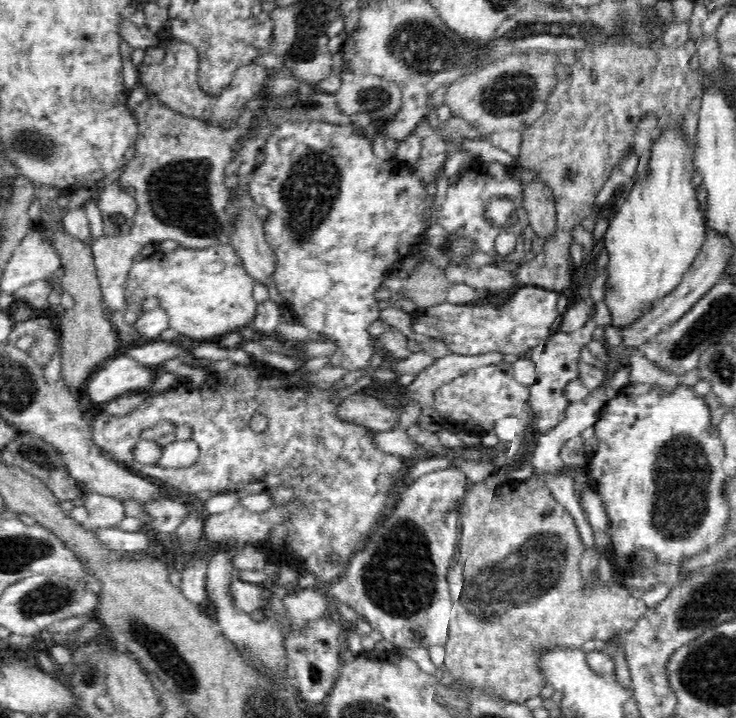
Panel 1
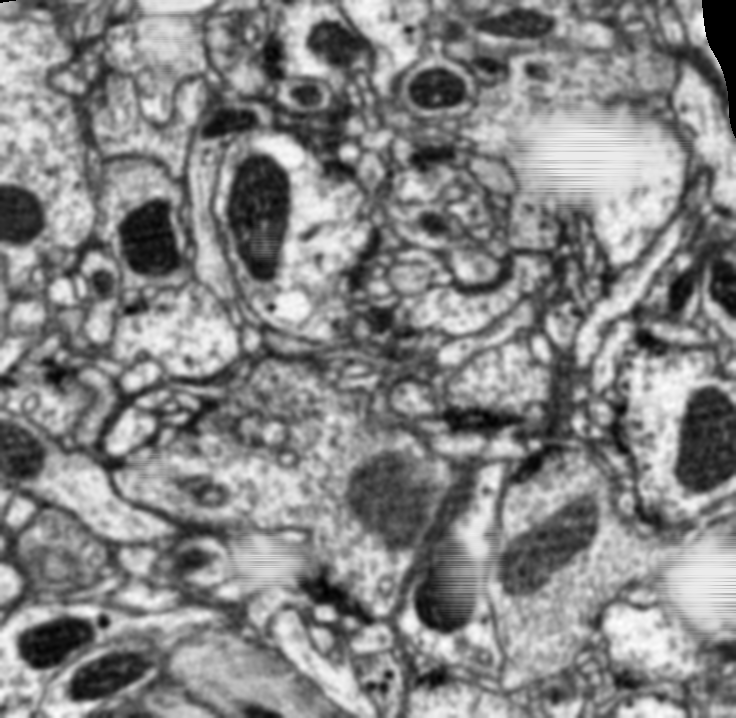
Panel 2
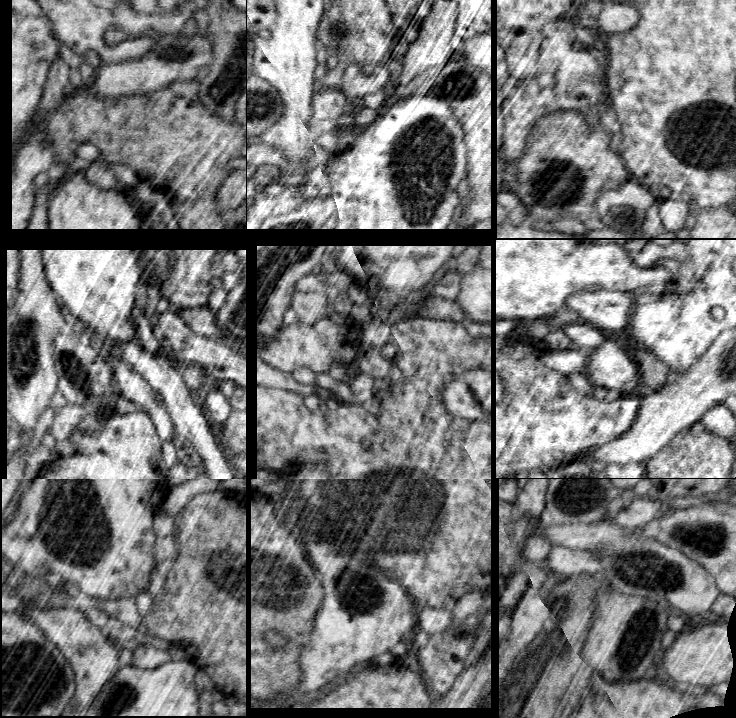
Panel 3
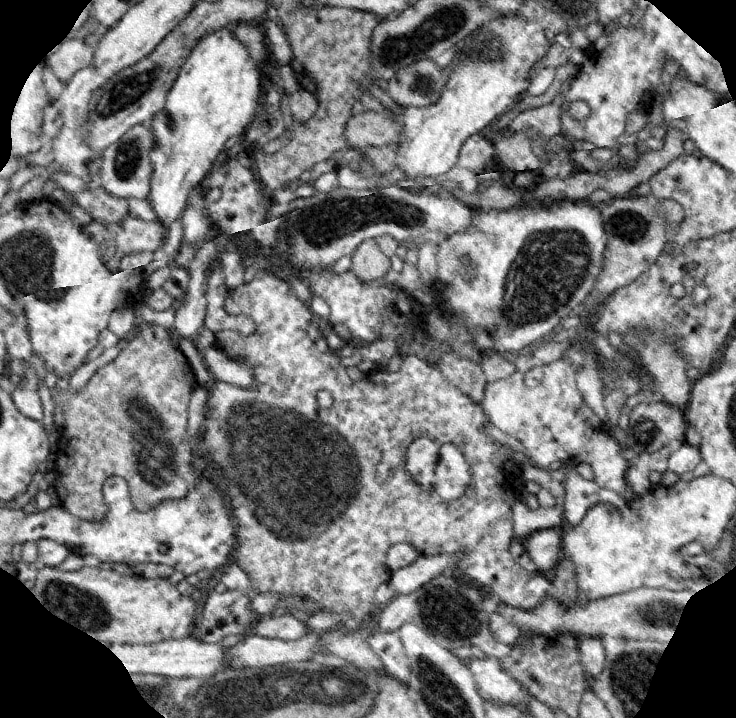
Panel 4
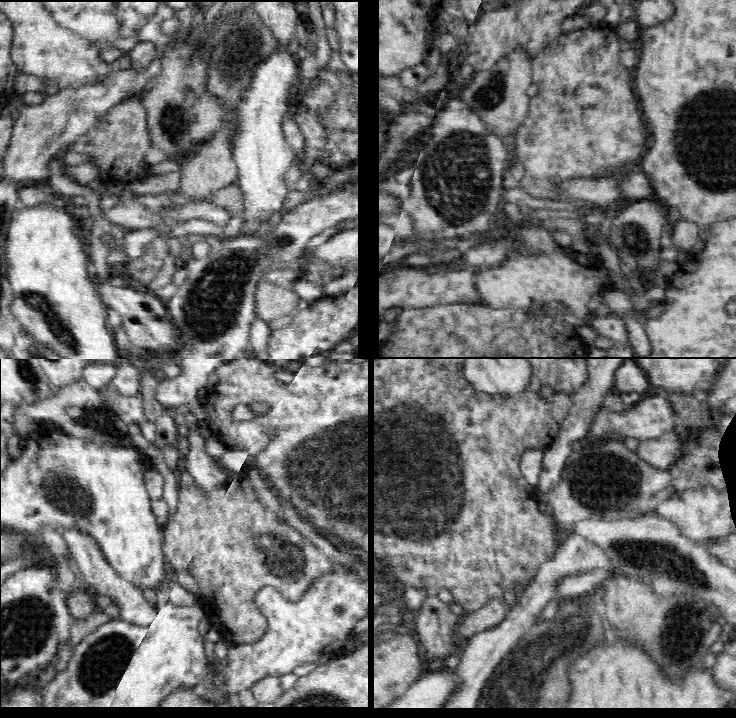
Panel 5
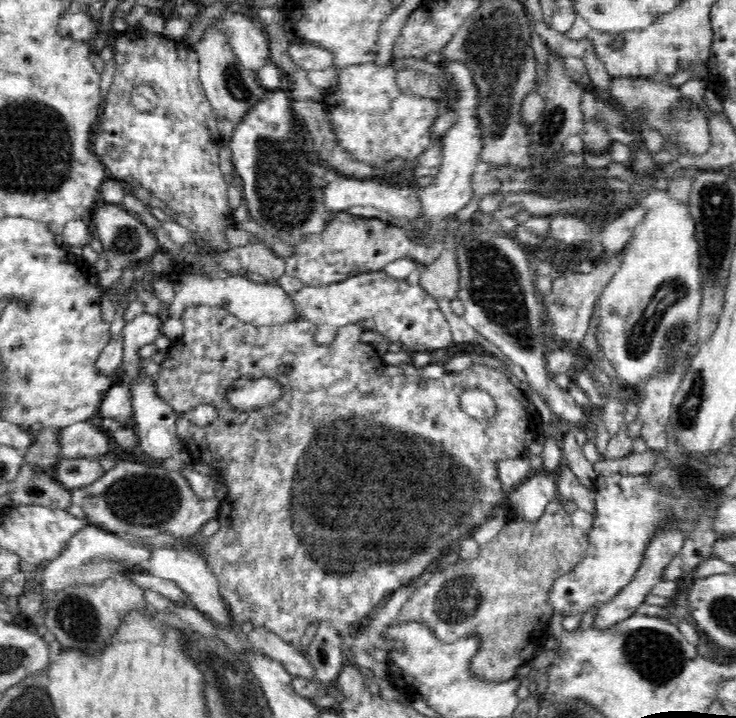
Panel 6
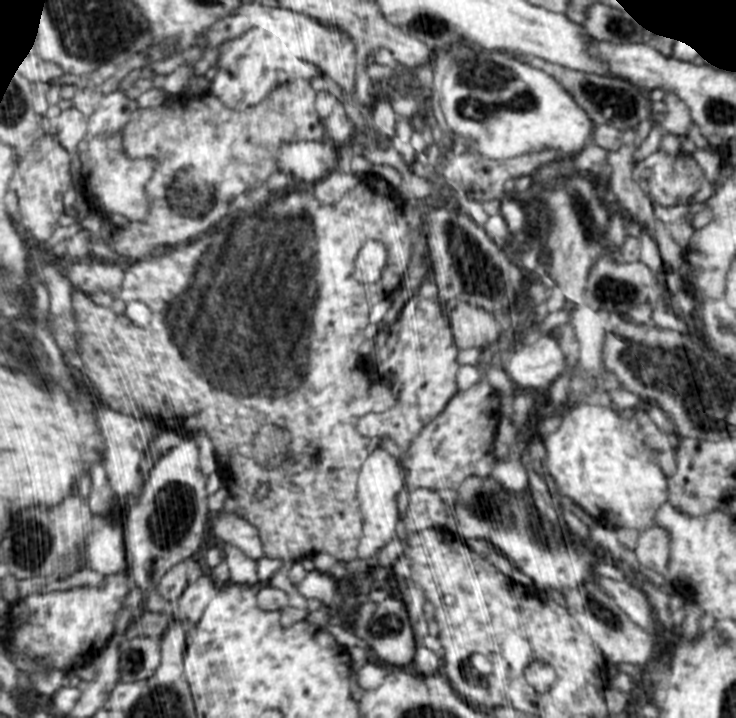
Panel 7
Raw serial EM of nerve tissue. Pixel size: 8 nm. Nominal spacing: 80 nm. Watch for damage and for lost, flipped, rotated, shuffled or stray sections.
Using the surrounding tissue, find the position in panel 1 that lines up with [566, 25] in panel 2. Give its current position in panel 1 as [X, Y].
[625, 37]

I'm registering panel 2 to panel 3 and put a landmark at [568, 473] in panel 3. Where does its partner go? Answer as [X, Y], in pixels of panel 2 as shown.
[190, 532]

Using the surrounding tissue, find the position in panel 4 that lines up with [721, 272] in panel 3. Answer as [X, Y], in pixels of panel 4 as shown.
[675, 536]

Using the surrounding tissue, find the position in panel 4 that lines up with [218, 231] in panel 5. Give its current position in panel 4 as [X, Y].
[355, 175]

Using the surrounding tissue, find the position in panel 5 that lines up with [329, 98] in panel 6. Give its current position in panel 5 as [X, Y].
[401, 110]

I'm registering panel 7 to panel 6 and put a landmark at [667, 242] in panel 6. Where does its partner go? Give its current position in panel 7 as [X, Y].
[561, 129]

